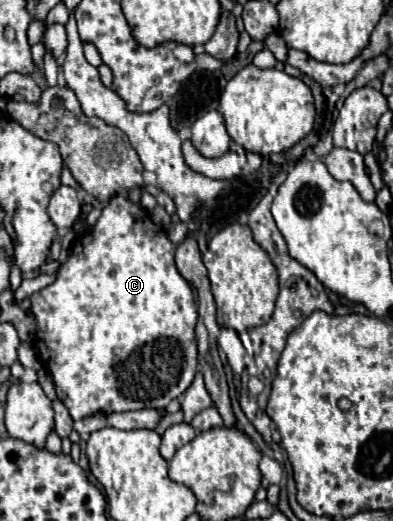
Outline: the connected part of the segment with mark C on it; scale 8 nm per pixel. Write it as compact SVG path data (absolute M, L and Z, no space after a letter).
M114 196L104 206L96 226L92 230L84 232L78 240L74 240L72 252L70 252L68 260L62 264L56 282L30 296L32 314L38 324L38 332L36 332L38 334L36 348L40 350L38 354L54 378L58 398L64 402L64 406L68 408L68 412L74 420L80 420L80 418L96 414L96 412L112 414L112 412L128 412L128 410L142 410L142 408L166 408L170 400L184 394L186 388L192 384L196 366L198 366L198 350L196 350L196 338L194 338L194 326L196 326L198 314L196 314L196 302L194 302L192 288L174 266L174 252L176 252L176 246L166 238L164 228L156 226L144 208L140 208L138 204L132 204L124 196Z

